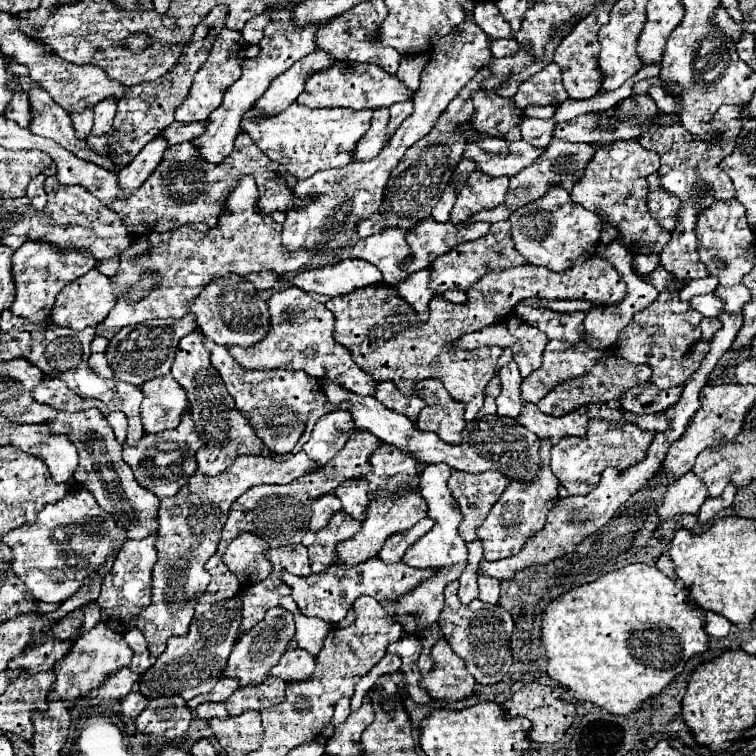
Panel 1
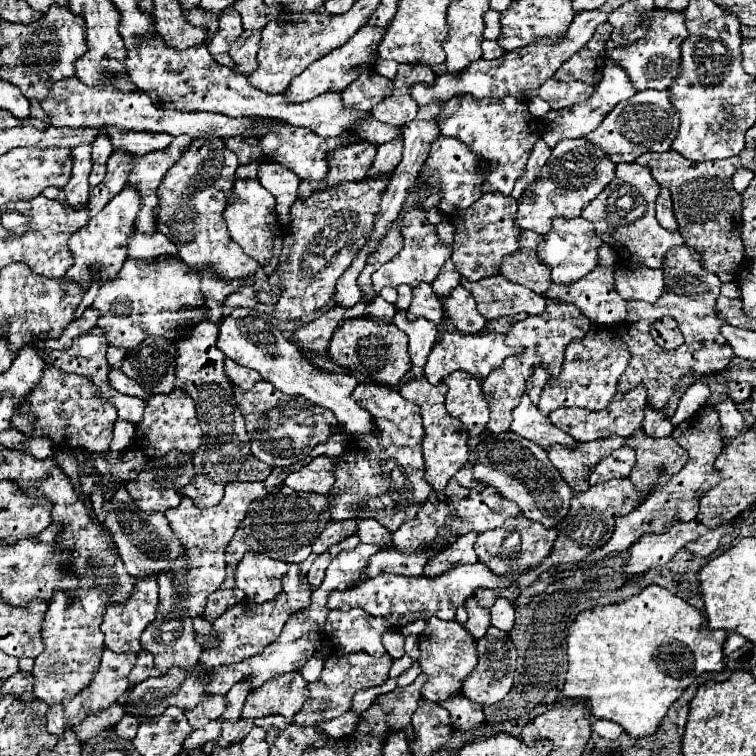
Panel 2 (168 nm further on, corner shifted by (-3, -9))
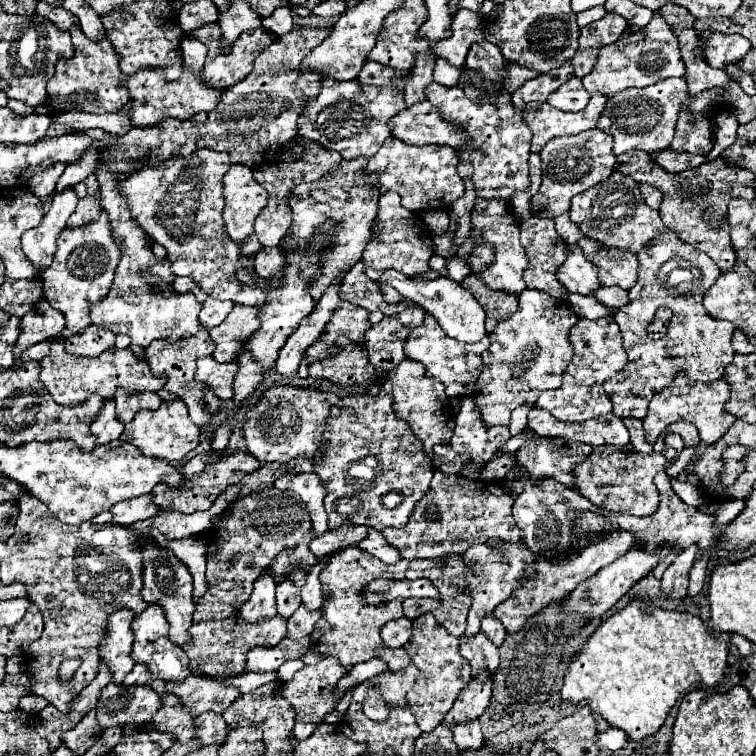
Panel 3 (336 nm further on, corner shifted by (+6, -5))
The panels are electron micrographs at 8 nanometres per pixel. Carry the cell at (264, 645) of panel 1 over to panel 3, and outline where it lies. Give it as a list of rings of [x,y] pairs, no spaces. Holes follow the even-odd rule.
[[[202,713],[196,719],[196,737],[202,739],[202,745],[224,743],[228,735],[228,725],[222,719],[222,713]]]

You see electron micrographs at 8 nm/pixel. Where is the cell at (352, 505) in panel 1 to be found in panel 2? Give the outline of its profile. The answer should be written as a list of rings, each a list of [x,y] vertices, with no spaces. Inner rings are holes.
[[[359,519],[359,539],[361,543],[373,543],[381,549],[393,549],[393,541],[389,537],[389,531],[379,525],[375,519]]]

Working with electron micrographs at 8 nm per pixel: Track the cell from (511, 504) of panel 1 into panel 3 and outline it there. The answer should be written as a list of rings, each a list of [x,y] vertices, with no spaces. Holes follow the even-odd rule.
[[[518,541],[514,545],[502,545],[502,549],[490,549],[490,545],[472,545],[466,551],[464,565],[466,565],[466,583],[472,595],[472,605],[468,613],[468,627],[466,635],[474,635],[480,631],[480,621],[486,613],[492,613],[496,605],[506,601],[514,589],[522,583],[522,577],[526,573],[526,565],[530,561],[536,561],[534,553],[526,547],[524,541]]]

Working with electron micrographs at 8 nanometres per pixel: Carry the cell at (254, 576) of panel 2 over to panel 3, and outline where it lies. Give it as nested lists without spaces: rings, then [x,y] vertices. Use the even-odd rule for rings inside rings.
[[[264,571],[254,581],[250,599],[240,607],[240,615],[250,623],[256,623],[262,617],[276,615],[276,585],[274,585],[274,577],[270,577],[270,573]]]

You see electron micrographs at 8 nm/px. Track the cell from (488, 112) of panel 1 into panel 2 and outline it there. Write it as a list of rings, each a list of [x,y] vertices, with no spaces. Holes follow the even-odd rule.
[[[461,95],[457,111],[445,117],[439,123],[439,129],[441,135],[463,141],[483,161],[487,167],[485,181],[481,185],[483,193],[499,191],[503,195],[511,195],[515,181],[525,173],[527,159],[539,139],[539,127],[527,109],[527,101],[519,101],[515,97],[475,101],[473,97]]]

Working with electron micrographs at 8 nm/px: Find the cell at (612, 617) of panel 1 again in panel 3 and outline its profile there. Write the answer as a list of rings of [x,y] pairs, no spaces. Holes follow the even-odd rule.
[[[632,599],[612,617],[602,621],[596,631],[586,639],[582,649],[572,655],[568,671],[564,675],[564,685],[560,689],[562,699],[570,703],[588,701],[602,715],[610,727],[618,727],[626,731],[632,741],[640,741],[648,735],[654,735],[668,711],[674,707],[676,699],[690,689],[692,685],[706,685],[712,687],[722,681],[728,657],[728,643],[730,635],[722,633],[720,637],[712,637],[702,623],[700,617],[692,613],[678,613],[658,607],[652,599]]]

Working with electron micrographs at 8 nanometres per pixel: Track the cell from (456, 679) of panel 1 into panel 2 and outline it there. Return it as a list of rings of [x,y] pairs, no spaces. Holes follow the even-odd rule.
[[[463,695],[453,697],[451,701],[445,701],[443,707],[451,713],[453,725],[457,731],[471,731],[485,721],[483,707],[475,705],[473,701],[467,701]]]

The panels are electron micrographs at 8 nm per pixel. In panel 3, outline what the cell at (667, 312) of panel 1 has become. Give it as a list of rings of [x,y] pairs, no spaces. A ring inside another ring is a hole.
[[[666,229],[664,235],[656,237],[638,253],[638,261],[638,283],[628,291],[630,303],[614,313],[614,321],[622,329],[628,363],[604,383],[604,391],[614,403],[614,415],[644,419],[654,393],[670,385],[678,369],[684,369],[694,381],[716,381],[724,375],[724,369],[734,357],[734,325],[730,325],[730,321],[714,321],[706,315],[702,297],[720,277],[720,269],[706,253],[686,245],[678,233]],[[660,305],[668,305],[674,315],[668,335],[654,341],[646,335],[646,325],[652,321]]]

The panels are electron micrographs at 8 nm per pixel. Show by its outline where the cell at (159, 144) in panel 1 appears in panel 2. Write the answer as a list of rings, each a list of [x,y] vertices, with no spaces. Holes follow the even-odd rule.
[[[125,187],[117,197],[113,197],[105,205],[105,209],[97,217],[93,217],[83,229],[75,231],[67,241],[67,247],[75,263],[65,273],[65,281],[77,283],[83,289],[89,289],[93,283],[103,285],[107,281],[113,281],[127,259],[127,245],[129,237],[133,235],[133,221],[137,211],[139,211],[139,195],[129,187]]]

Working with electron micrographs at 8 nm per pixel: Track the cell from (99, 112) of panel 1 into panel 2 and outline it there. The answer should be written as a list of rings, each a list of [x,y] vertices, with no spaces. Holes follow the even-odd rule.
[[[99,135],[99,137],[95,139],[95,143],[93,143],[91,161],[93,161],[93,163],[101,163],[101,165],[105,165],[105,163],[107,163],[107,159],[111,157],[111,153],[113,153],[113,151],[115,151],[115,149],[111,149],[111,143],[107,141],[107,137]]]

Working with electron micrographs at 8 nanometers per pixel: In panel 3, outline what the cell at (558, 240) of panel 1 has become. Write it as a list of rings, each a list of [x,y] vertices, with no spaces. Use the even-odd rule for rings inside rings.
[[[568,247],[566,261],[556,269],[556,277],[568,293],[590,295],[600,287],[598,269],[594,269],[594,263],[590,263],[578,247]]]

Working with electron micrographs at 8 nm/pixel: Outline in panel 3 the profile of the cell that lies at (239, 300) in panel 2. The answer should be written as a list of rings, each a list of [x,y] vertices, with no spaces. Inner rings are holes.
[[[208,297],[202,305],[202,311],[200,311],[202,327],[206,327],[206,329],[216,327],[220,321],[226,319],[226,315],[230,313],[232,307],[234,307],[234,301],[218,301],[218,299]]]

